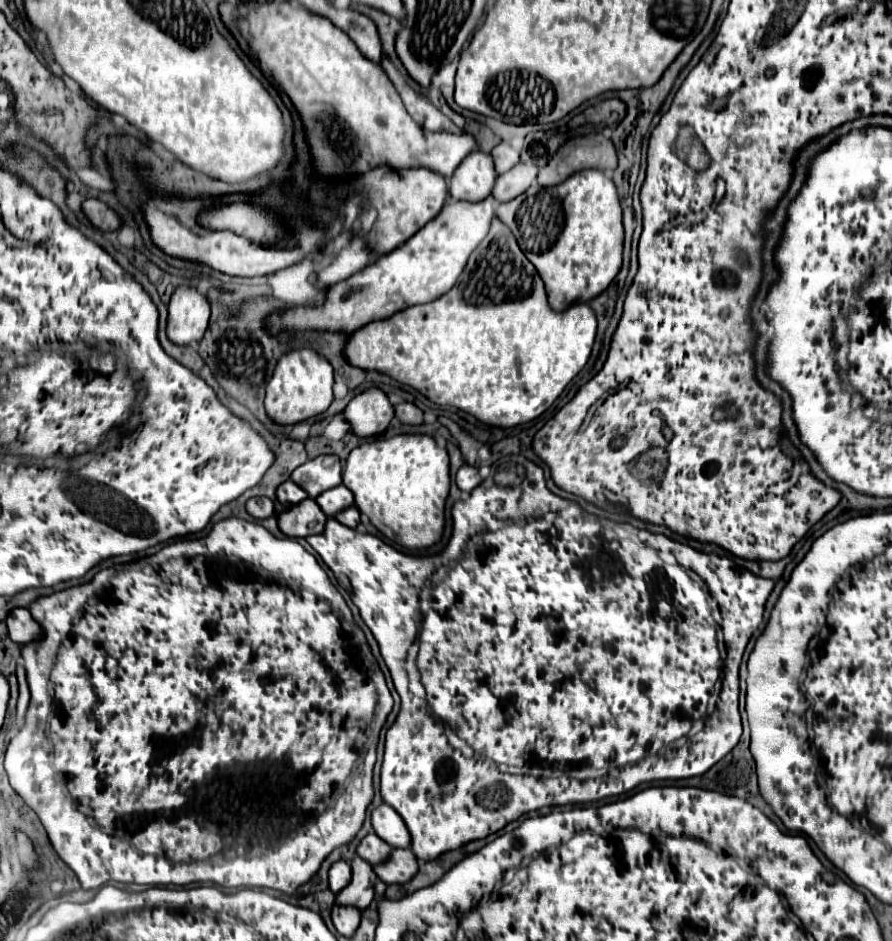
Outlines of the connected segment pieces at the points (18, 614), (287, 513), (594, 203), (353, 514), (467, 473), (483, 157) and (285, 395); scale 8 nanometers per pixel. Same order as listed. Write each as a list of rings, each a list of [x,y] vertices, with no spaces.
[[[14,608],[8,614],[6,624],[8,624],[10,638],[14,642],[18,642],[18,644],[26,644],[26,642],[32,642],[32,640],[42,638],[42,628],[32,618],[32,614],[30,614],[28,608]]]
[[[306,498],[300,504],[286,508],[278,514],[278,528],[290,538],[306,538],[310,534],[320,534],[324,530],[326,520],[328,518],[320,510],[320,506],[314,500]]]
[[[602,170],[576,172],[566,182],[552,188],[542,188],[536,184],[518,198],[500,204],[496,208],[496,214],[514,232],[522,252],[534,264],[540,278],[544,280],[552,310],[560,312],[572,304],[590,302],[608,288],[608,284],[616,278],[622,266],[622,242],[624,242],[622,208],[612,178]]]
[[[350,506],[350,508],[342,510],[340,514],[336,514],[336,520],[338,520],[338,522],[342,522],[344,526],[356,528],[356,526],[358,526],[358,522],[360,522],[360,512],[358,512],[354,506]]]
[[[464,464],[456,474],[456,484],[462,492],[470,494],[470,490],[474,490],[474,486],[478,486],[480,482],[482,482],[482,476],[478,474],[478,468],[474,468],[474,466]]]
[[[480,150],[470,152],[456,174],[450,178],[450,196],[456,200],[478,202],[492,194],[496,182],[496,170],[492,156]]]
[[[310,348],[292,350],[280,358],[272,380],[266,386],[266,414],[272,418],[272,422],[280,426],[298,424],[308,418],[314,418],[326,412],[326,408],[330,408],[334,400],[332,386],[334,386],[332,366],[320,354],[316,354]]]

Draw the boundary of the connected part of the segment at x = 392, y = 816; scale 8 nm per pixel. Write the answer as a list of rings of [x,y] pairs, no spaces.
[[[380,804],[372,812],[374,832],[392,848],[410,848],[410,832],[402,816],[388,804]]]

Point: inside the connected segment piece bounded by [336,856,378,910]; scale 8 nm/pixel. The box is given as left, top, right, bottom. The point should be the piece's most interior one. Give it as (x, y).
(360, 892)

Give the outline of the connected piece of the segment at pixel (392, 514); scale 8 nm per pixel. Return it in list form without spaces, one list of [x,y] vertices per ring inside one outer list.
[[[402,434],[394,438],[378,438],[354,448],[342,472],[344,486],[354,494],[354,506],[370,518],[370,522],[392,542],[408,550],[430,548],[440,542],[444,534],[444,510],[450,494],[450,464],[448,452],[438,448],[430,436]]]

